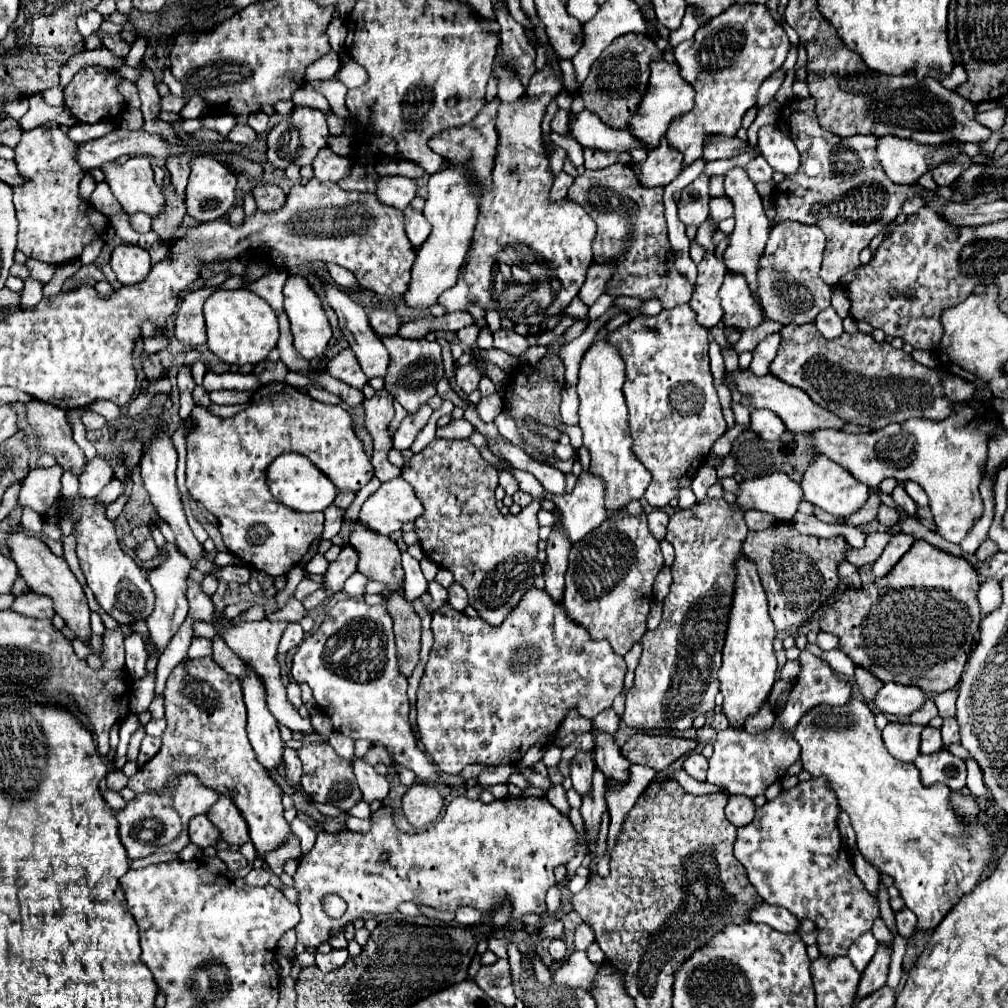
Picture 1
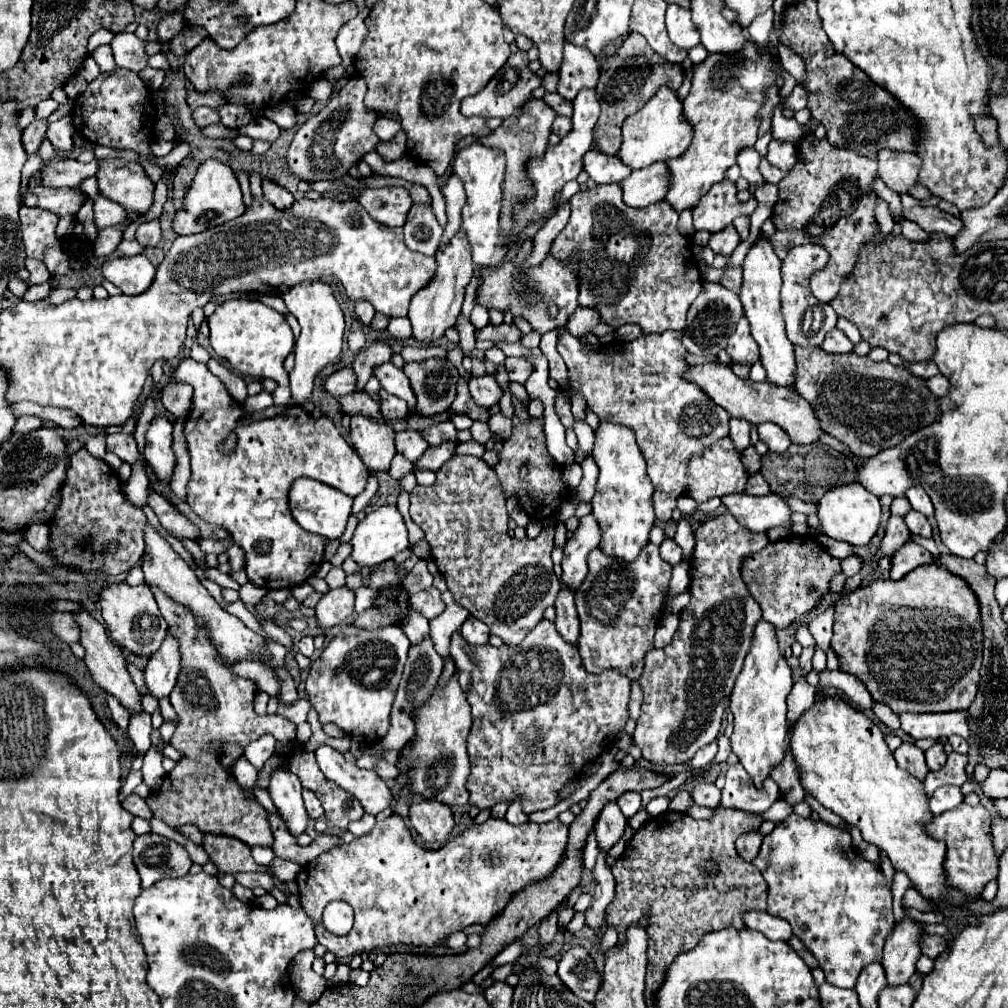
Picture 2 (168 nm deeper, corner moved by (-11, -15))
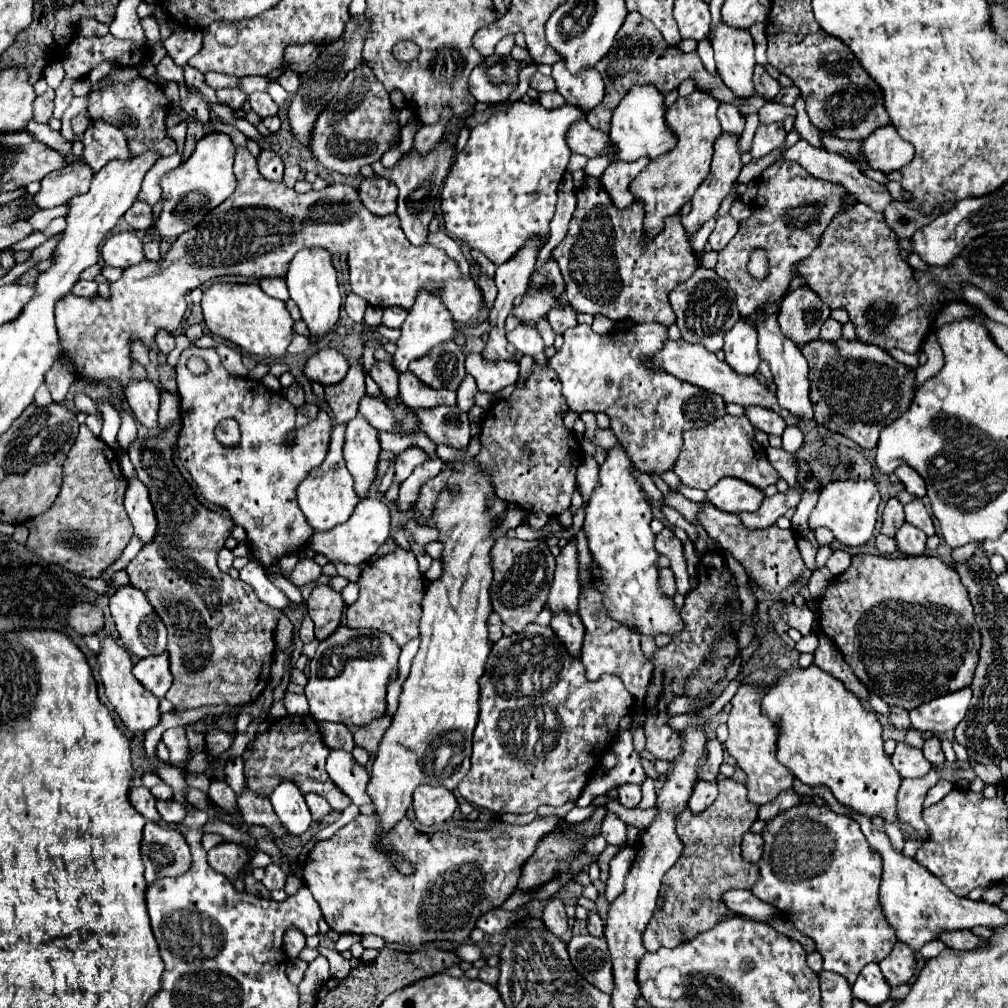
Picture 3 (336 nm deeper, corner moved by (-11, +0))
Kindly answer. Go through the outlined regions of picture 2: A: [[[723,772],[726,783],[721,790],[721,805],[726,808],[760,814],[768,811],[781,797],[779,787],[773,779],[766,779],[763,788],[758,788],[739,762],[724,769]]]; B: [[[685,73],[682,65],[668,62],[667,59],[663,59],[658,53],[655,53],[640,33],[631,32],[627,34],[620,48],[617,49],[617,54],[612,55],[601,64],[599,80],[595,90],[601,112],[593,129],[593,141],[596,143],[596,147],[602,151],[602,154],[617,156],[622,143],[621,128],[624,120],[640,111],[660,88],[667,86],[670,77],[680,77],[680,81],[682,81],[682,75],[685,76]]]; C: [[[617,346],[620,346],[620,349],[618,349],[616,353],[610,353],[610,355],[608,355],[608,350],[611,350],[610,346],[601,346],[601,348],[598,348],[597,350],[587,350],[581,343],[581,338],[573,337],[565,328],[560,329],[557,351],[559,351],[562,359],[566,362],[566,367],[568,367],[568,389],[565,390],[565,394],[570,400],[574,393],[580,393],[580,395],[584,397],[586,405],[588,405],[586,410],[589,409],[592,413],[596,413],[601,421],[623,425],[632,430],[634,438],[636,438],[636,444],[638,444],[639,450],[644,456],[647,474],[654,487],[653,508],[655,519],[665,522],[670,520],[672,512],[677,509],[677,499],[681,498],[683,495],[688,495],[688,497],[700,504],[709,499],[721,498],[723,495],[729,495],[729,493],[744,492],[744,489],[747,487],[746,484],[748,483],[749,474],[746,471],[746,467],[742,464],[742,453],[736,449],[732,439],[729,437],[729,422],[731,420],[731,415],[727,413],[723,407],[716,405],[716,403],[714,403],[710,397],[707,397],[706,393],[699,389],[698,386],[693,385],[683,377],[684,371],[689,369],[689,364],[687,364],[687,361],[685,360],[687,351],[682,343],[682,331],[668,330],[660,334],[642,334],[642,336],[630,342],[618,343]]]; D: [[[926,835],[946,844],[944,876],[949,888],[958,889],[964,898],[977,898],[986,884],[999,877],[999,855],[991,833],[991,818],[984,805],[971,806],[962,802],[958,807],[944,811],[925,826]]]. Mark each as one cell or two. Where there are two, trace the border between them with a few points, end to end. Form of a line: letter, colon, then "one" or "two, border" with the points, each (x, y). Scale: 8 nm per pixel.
A: one
B: one
C: two, border (728, 436), (720, 438), (688, 459), (685, 494)
D: one

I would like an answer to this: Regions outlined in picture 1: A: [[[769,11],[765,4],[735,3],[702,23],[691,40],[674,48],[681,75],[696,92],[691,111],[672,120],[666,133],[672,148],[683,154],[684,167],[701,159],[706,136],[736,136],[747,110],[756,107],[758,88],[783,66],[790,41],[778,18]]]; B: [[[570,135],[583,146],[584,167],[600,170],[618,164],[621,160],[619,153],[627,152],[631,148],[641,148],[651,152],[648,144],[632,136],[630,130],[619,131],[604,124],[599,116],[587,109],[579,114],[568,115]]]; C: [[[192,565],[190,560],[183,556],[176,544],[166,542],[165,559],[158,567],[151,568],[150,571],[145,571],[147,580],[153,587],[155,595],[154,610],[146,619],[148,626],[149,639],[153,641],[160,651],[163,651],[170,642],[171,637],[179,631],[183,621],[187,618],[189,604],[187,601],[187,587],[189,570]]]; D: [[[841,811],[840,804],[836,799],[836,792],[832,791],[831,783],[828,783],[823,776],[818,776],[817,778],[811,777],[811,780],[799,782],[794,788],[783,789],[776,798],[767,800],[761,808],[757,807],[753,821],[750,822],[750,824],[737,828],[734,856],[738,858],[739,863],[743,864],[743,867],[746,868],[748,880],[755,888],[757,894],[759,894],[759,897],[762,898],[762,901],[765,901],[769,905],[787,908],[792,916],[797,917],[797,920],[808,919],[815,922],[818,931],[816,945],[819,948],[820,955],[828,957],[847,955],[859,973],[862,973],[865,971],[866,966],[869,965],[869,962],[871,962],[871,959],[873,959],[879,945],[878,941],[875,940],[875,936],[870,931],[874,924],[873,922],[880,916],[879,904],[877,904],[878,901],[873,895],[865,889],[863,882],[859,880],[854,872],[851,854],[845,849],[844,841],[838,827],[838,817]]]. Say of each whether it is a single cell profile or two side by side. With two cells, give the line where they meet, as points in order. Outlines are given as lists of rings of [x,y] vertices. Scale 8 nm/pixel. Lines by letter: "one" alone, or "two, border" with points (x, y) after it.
A: one
B: two, border (583, 148), (590, 147), (618, 153)
C: one
D: two, border (869, 931), (864, 931), (850, 944), (847, 954)

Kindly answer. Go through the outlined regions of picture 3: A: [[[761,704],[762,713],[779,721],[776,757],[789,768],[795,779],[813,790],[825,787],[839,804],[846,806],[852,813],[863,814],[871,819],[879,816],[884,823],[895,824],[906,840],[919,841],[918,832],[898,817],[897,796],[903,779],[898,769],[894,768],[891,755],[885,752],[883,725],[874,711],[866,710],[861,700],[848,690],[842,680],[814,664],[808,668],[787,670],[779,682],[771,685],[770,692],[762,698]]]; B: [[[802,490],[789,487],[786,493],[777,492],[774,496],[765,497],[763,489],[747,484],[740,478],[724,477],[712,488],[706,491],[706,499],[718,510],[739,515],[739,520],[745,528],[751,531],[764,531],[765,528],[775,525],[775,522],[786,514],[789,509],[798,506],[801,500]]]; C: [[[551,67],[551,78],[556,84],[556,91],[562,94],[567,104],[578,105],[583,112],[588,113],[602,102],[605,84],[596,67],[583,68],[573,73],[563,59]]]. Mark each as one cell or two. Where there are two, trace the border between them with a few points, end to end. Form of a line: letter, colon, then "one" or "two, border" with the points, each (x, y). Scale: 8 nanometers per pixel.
A: one
B: two, border (765, 497), (752, 512), (742, 511), (738, 514)
C: one

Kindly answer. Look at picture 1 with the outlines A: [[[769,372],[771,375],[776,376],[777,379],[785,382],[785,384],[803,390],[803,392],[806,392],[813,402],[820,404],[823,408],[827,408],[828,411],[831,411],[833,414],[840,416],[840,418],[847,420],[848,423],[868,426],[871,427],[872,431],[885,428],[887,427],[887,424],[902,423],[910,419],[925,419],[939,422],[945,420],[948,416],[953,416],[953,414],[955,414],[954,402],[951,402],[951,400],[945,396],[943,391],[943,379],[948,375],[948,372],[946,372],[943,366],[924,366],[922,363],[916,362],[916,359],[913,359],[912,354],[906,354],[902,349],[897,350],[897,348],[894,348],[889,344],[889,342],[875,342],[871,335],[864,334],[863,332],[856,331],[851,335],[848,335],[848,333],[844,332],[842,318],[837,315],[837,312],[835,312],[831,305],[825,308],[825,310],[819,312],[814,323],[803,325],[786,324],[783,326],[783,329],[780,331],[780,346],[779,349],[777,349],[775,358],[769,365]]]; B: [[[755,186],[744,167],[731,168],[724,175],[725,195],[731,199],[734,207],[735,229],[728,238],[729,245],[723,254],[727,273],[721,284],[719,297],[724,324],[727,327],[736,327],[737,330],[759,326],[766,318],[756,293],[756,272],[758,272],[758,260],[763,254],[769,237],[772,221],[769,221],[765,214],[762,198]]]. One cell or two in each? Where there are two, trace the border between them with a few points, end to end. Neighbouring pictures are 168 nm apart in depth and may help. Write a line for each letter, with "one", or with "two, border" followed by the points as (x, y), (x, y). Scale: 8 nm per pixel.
A: two, border (814, 323), (816, 329), (828, 339), (833, 339), (843, 333)
B: two, border (727, 271), (741, 274), (751, 292), (757, 298)

